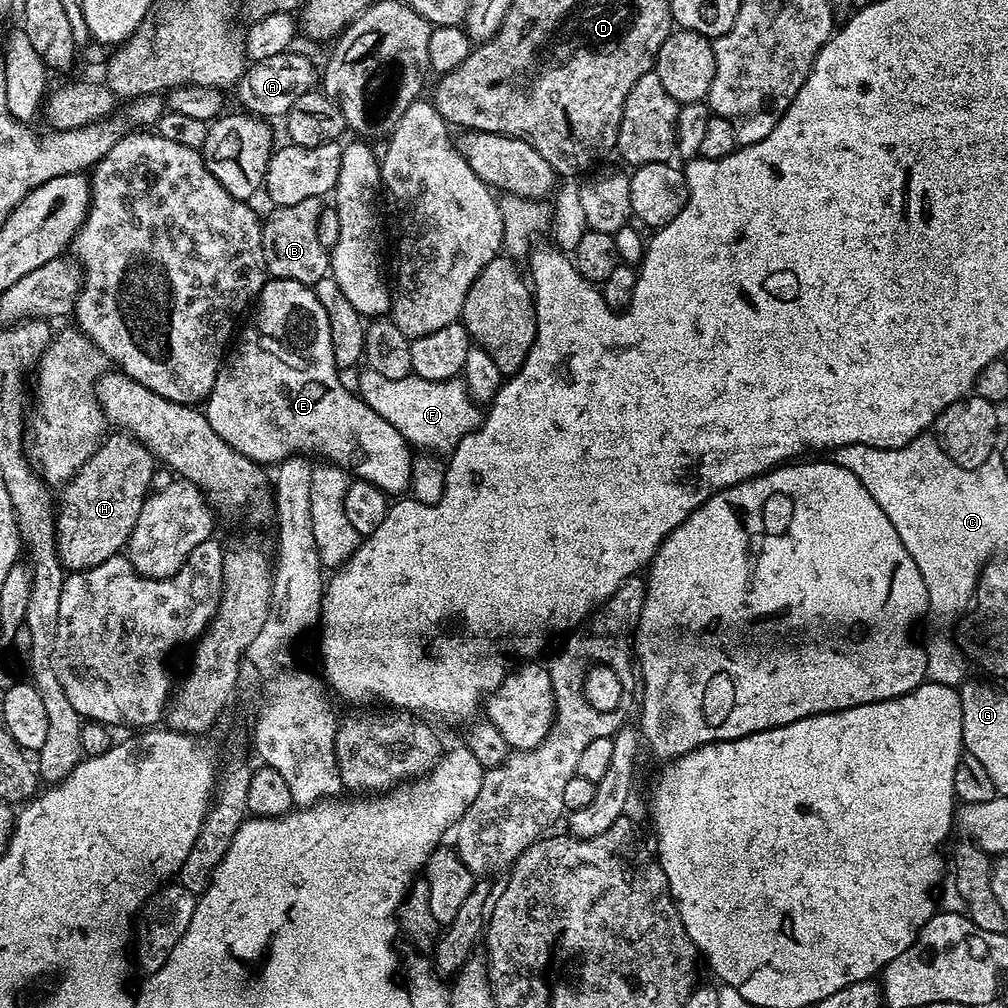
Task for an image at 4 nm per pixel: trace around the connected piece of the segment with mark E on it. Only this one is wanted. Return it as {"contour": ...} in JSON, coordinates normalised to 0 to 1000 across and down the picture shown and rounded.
{"contour":[[[267,277],[262,283],[262,287],[258,289],[257,294],[252,299],[252,309],[249,311],[250,318],[242,325],[242,334],[233,342],[232,348],[229,350],[228,356],[219,364],[216,375],[212,379],[209,391],[204,395],[204,412],[208,423],[215,431],[221,435],[230,445],[239,448],[242,452],[246,452],[249,456],[253,456],[259,462],[277,461],[279,457],[285,456],[298,449],[314,448],[322,457],[328,458],[330,461],[346,462],[349,460],[348,467],[352,469],[358,476],[365,476],[373,484],[379,485],[383,490],[389,488],[397,488],[393,490],[401,490],[406,487],[409,478],[409,459],[411,457],[410,445],[404,435],[400,433],[391,423],[387,421],[381,414],[377,414],[371,406],[359,397],[356,392],[351,391],[350,386],[345,386],[343,382],[337,378],[339,373],[338,366],[334,365],[331,359],[331,343],[327,339],[327,315],[323,315],[323,308],[319,308],[319,300],[315,300],[313,285],[301,282],[300,280],[292,280],[291,278]]]}

